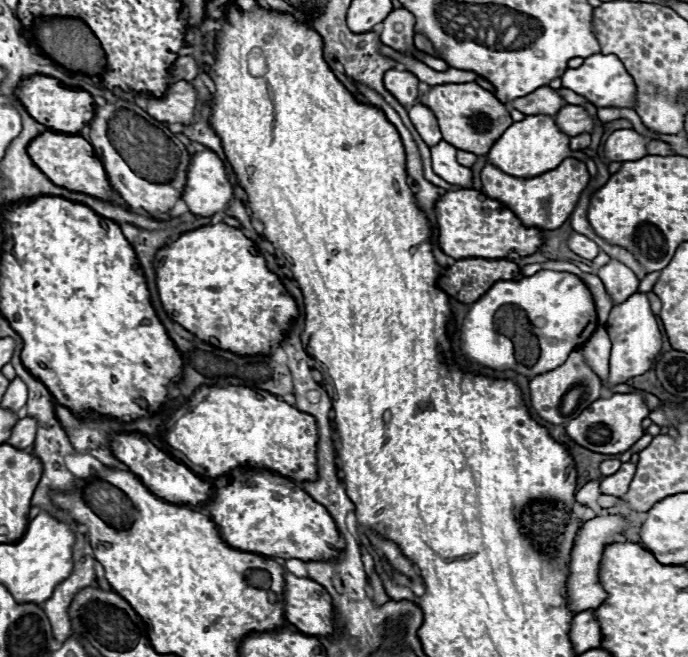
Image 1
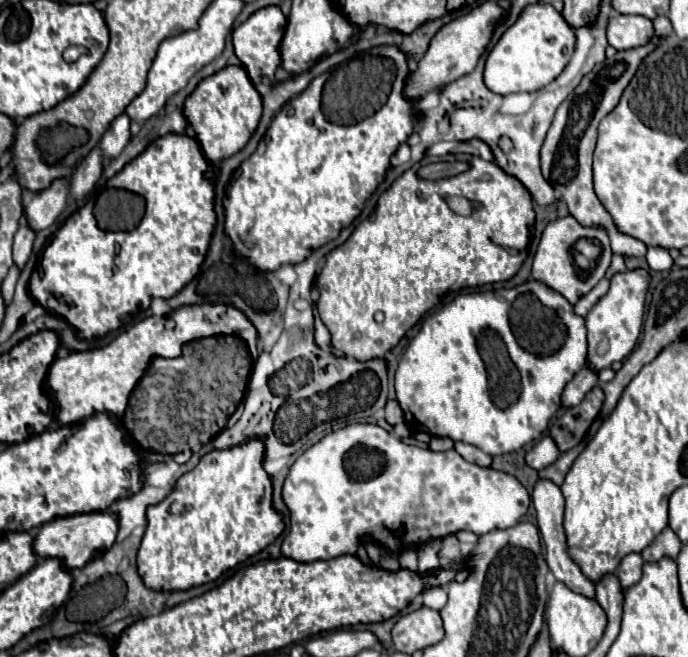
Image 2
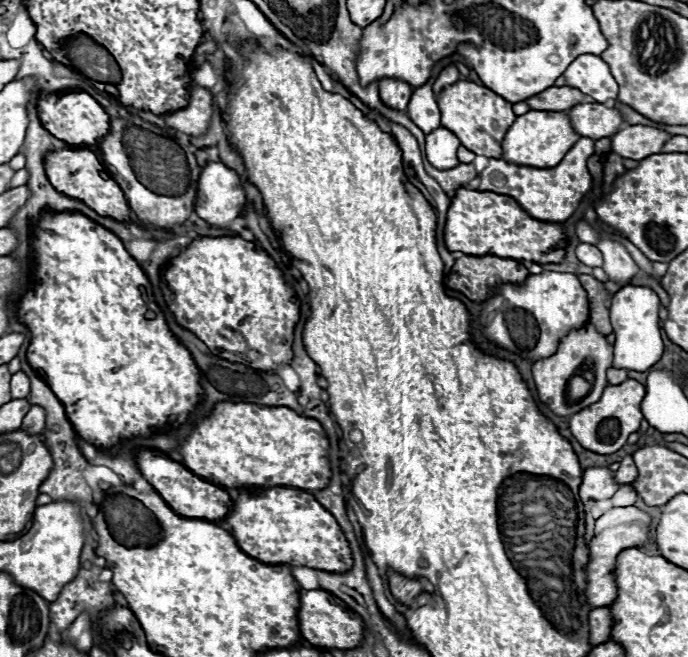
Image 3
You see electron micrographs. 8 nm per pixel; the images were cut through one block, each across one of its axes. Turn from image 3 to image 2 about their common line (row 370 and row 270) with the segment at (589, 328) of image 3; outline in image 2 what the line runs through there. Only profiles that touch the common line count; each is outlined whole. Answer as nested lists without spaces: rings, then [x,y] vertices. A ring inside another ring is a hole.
[[[566,216],[566,218],[558,218],[554,222],[550,222],[542,234],[542,240],[538,244],[538,252],[534,256],[534,266],[532,266],[532,278],[536,278],[538,282],[544,282],[544,286],[548,286],[550,290],[556,290],[558,294],[562,294],[572,306],[584,296],[588,294],[606,274],[608,266],[610,266],[610,260],[612,260],[612,250],[610,250],[610,242],[608,242],[608,236],[604,230],[600,228],[584,228],[580,226],[572,216]],[[578,238],[594,238],[600,242],[602,246],[602,254],[598,258],[598,264],[596,268],[592,270],[592,274],[582,280],[580,274],[576,272],[576,266],[574,266],[574,258],[572,258],[572,246]]]

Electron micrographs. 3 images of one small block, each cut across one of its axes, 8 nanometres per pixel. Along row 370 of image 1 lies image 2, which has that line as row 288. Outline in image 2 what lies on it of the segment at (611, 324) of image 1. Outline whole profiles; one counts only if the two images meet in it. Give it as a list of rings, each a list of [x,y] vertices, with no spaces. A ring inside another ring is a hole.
[[[634,270],[616,274],[610,280],[610,290],[594,304],[594,308],[586,314],[586,330],[588,330],[588,358],[592,372],[600,372],[604,368],[610,368],[612,362],[624,360],[636,346],[640,330],[642,330],[642,316],[644,316],[644,298],[648,290],[648,272],[646,270]],[[606,342],[606,352],[598,352],[598,346]]]

